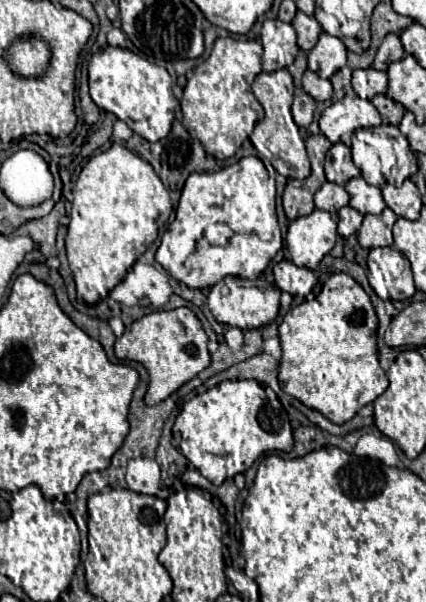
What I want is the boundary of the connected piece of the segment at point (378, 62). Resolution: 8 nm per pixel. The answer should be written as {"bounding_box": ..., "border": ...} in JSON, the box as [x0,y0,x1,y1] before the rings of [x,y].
{"bounding_box":[373,33,405,71],"border":[[[389,33],[389,35],[385,37],[385,41],[381,43],[381,47],[377,49],[373,67],[379,69],[379,71],[385,71],[393,61],[399,61],[403,55],[405,55],[405,49],[403,49],[403,45],[401,45],[399,35]]]}

